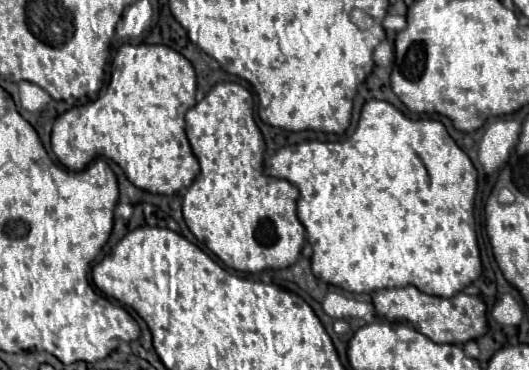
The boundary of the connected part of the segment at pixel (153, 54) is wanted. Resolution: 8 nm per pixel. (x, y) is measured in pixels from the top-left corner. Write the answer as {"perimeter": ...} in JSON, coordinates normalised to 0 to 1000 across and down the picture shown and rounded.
{"perimeter":[[[236,116],[236,122],[221,138],[221,149],[217,149],[217,159],[214,159],[214,203],[210,203],[206,235],[187,259],[187,268],[153,284],[153,289],[138,289],[138,295],[130,295],[127,305],[119,305],[115,316],[104,322],[104,332],[100,332],[100,359],[96,359],[100,414],[104,414],[108,430],[134,462],[161,457],[168,435],[174,441],[185,424],[214,430],[214,435],[236,462],[240,484],[244,484],[255,505],[263,505],[263,511],[270,511],[270,516],[282,516],[282,522],[323,527],[323,522],[331,522],[331,516],[338,516],[338,511],[350,511],[350,505],[357,505],[357,500],[365,495],[365,484],[369,484],[372,468],[376,468],[376,435],[372,435],[372,424],[365,419],[361,392],[357,392],[353,365],[350,365],[350,305],[353,305],[353,295],[361,295],[361,289],[369,284],[369,246],[372,246],[369,186],[365,186],[365,176],[361,176],[342,143],[335,143],[335,138],[327,138],[323,127],[312,127],[312,122],[248,122],[248,116]]]}

